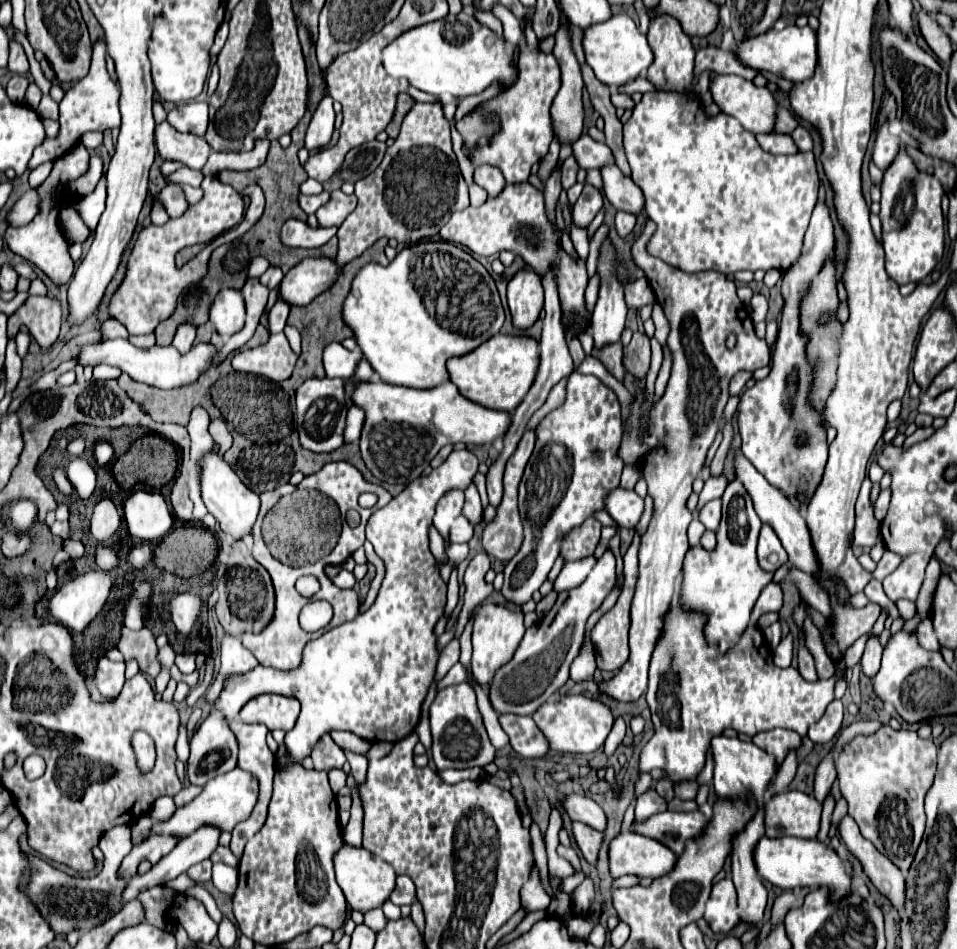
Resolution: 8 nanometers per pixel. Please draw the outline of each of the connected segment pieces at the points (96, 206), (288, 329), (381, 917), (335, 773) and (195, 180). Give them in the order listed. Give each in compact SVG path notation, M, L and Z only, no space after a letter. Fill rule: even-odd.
M103 174L94 193L80 197L80 199L72 199L72 207L76 207L76 211L82 215L82 221L88 225L90 231L96 229L96 223L98 223L100 215L104 213L106 197L106 179Z
M287 324L284 328L284 333L293 351L297 355L300 355L301 354L301 335L299 331L296 328Z
M372 909L372 911L368 911L368 913L364 915L364 923L366 923L374 933L380 933L380 931L386 927L388 919L386 919L386 915L382 913L382 909Z
M332 769L330 773L328 773L330 787L332 787L332 791L334 791L334 795L340 795L340 791L346 787L346 773L342 771L342 769Z
M180 167L178 171L174 171L172 175L168 175L168 179L172 183L183 183L192 187L200 187L202 182L202 173L200 171L192 171L188 167Z

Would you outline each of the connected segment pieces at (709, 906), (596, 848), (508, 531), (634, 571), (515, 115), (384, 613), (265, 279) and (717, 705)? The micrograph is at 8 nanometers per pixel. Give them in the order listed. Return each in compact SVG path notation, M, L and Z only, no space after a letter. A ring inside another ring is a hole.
M730 877L718 881L712 887L710 899L706 903L704 919L714 933L730 933L736 925L742 923L738 895Z
M574 823L572 829L574 829L574 839L576 839L580 851L584 853L586 861L590 865L596 865L598 853L600 853L602 841L604 841L604 833L596 831L596 829L592 829L592 827L584 825L584 823Z
M528 429L524 433L524 437L520 439L518 449L514 451L514 455L506 463L503 474L502 503L496 509L496 519L492 523L486 523L486 529L482 535L482 545L484 545L486 553L492 555L494 559L500 559L500 561L510 561L518 553L520 543L522 543L522 523L520 523L520 515L518 515L518 487L528 459L530 459L530 451L534 449L534 443L536 443L536 431Z
M634 533L634 539L632 539L632 545L628 547L626 555L624 555L624 575L626 575L626 581L624 581L624 587L622 587L622 593L616 601L616 605L604 613L600 617L600 621L594 625L592 629L592 641L596 643L596 651L598 651L598 669L602 671L618 671L626 659L628 659L628 623L630 623L630 605L632 605L632 595L636 591L636 575L638 575L638 549L640 549L640 533Z
M496 5L492 13L502 21L506 41L512 41L512 45L520 49L520 59L518 59L520 75L514 87L506 89L502 95L496 95L480 103L480 109L484 111L486 119L498 117L500 131L496 131L496 135L492 135L492 139L488 139L484 147L480 147L480 155L476 155L476 159L480 159L480 165L488 163L492 167L498 167L506 183L520 183L528 179L532 165L544 159L550 141L554 137L550 107L560 89L560 65L556 63L556 57L552 53L528 47L526 35L520 27L520 19L516 19L512 11L508 11L508 7Z
M454 449L448 459L434 469L430 475L412 481L398 497L394 497L388 505L378 509L366 527L366 539L374 545L374 551L386 563L386 577L382 589L374 601L374 605L358 615L354 621L338 625L326 631L320 639L314 639L304 649L304 661L298 669L290 673L282 673L276 669L268 669L258 665L256 669L244 675L232 675L224 691L220 693L214 711L222 711L226 719L234 719L240 709L256 695L262 693L282 693L292 695L302 703L302 715L298 717L294 729L286 733L284 745L286 755L276 757L276 767L284 769L288 765L296 765L302 759L312 755L312 747L318 739L332 731L352 731L366 741L390 741L396 743L416 727L420 719L420 705L426 697L426 691L434 679L438 651L436 651L436 635L434 625L438 617L444 613L446 601L446 583L442 581L438 569L434 567L436 559L428 549L428 527L434 517L434 507L438 499L448 489L466 489L474 475L478 473L478 459L468 449Z
M268 267L268 271L260 277L260 283L266 285L268 289L274 289L280 283L280 267Z
M768 583L762 589L762 593L760 593L760 597L758 597L758 601L752 609L752 615L750 615L752 641L750 641L750 635L744 633L730 649L722 651L718 647L708 645L708 641L704 639L704 615L700 615L700 611L684 611L684 607L680 607L680 597L676 593L668 615L664 615L664 631L660 635L660 641L657 642L649 666L646 701L650 711L652 711L652 723L654 723L656 733L642 747L640 761L638 761L640 771L652 771L652 769L664 769L666 771L668 779L664 779L656 785L656 791L664 799L674 797L672 783L682 781L682 779L694 779L700 773L700 769L704 765L706 749L710 745L710 739L716 737L716 735L722 735L724 729L732 727L738 733L746 733L746 735L754 737L760 731L770 731L774 727L784 727L784 729L792 729L792 731L796 731L804 737L808 727L824 715L826 705L834 699L836 675L832 679L826 679L826 681L820 679L816 683L808 683L804 677L798 675L798 671L794 667L780 669L780 667L774 665L772 649L766 643L766 639L764 639L764 635L758 627L758 619L764 613L779 612L780 607L782 607L782 589L780 589L778 583ZM658 705L662 709L664 717L668 717L666 721L674 721L674 727L678 725L678 717L680 717L680 727L678 729L670 729L670 727L664 725L662 717L658 715Z

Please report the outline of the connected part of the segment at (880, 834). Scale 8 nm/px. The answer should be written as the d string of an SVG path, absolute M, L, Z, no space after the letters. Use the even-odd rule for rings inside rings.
M884 725L870 737L856 737L850 741L844 751L838 755L838 781L840 791L848 801L848 815L858 823L860 833L874 843L874 847L892 859L902 873L908 873L916 849L924 835L926 815L924 815L924 795L932 785L936 771L936 745L932 739L922 739L916 731L892 729Z

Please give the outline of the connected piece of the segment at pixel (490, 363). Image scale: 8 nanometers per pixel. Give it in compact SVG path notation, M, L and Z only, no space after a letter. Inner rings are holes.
M496 335L480 345L476 351L464 357L452 357L448 361L450 381L460 389L464 397L496 411L516 411L524 395L536 379L540 365L538 341L526 335Z

